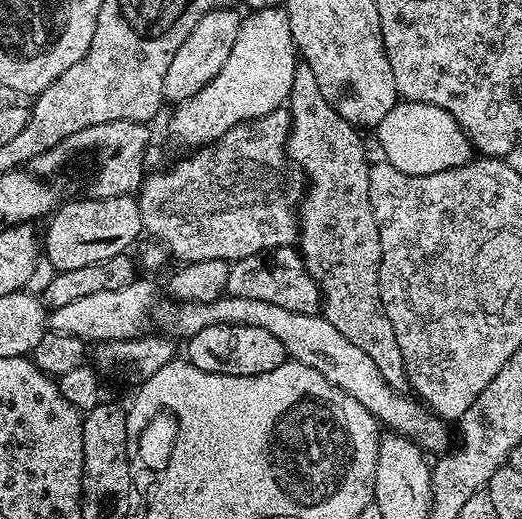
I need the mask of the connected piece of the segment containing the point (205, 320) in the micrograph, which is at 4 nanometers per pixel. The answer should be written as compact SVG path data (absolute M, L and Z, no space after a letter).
M137 281L126 289L106 289L102 293L70 301L70 305L55 308L50 315L50 327L53 332L73 335L85 341L135 339L138 333L147 328L144 326L151 319L161 327L157 328L165 336L176 341L193 339L195 335L202 333L202 329L210 329L210 325L246 325L266 329L270 337L278 337L289 360L310 365L310 369L318 369L318 373L322 373L337 387L350 393L350 397L357 399L375 417L377 423L420 444L425 452L444 453L449 450L449 424L419 398L403 399L400 396L403 394L393 389L382 377L382 373L378 373L378 365L374 365L374 361L370 361L370 357L366 357L366 353L362 353L358 345L346 341L346 337L342 337L342 333L338 333L338 329L334 329L334 325L330 325L323 314L290 313L290 309L270 305L270 301L250 301L250 297L234 297L230 294L209 303L167 302L158 304L152 311L152 291L143 281Z

